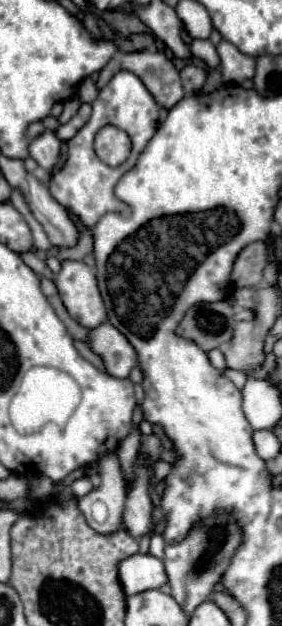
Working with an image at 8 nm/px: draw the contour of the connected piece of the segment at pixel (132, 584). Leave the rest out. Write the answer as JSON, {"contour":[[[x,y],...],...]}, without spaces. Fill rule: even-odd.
{"contour":[[[135,554],[119,562],[119,582],[125,596],[133,596],[143,590],[159,588],[165,584],[163,562],[151,554]]]}

